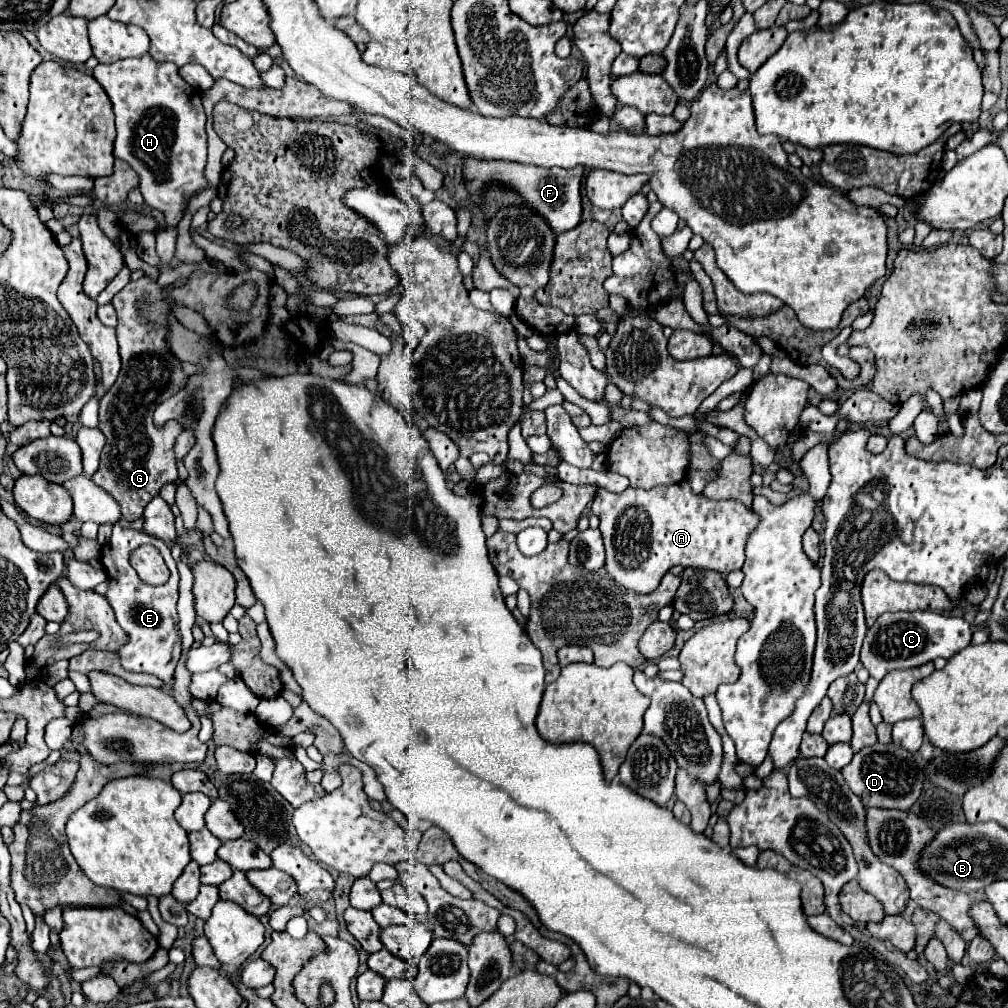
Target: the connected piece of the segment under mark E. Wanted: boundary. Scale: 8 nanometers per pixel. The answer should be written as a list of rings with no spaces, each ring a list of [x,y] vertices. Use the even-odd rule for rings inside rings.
[[[115,523],[111,539],[101,549],[101,563],[107,573],[107,583],[109,583],[105,597],[115,611],[117,623],[121,625],[121,629],[129,637],[129,641],[119,649],[121,665],[127,671],[151,673],[151,675],[163,679],[165,683],[169,683],[173,679],[175,665],[181,657],[181,633],[179,633],[179,617],[177,617],[179,573],[175,567],[175,559],[171,557],[169,545],[157,537],[147,535],[145,531],[135,531],[135,529],[121,527],[119,523]],[[145,543],[151,543],[159,549],[159,553],[165,559],[165,565],[171,571],[171,577],[165,585],[153,587],[153,585],[143,583],[129,563],[131,551],[139,545],[145,545]]]

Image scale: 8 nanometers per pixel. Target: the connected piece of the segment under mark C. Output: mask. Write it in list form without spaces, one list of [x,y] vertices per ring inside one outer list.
[[[935,611],[887,613],[869,627],[861,649],[861,663],[875,679],[883,679],[893,669],[911,669],[937,657],[949,659],[971,643],[971,625],[961,617],[951,617]]]

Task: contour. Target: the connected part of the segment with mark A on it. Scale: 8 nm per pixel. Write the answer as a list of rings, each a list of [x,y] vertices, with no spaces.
[[[687,481],[649,491],[627,487],[623,493],[597,487],[591,509],[601,519],[599,531],[605,541],[609,575],[635,593],[655,591],[673,565],[715,569],[719,573],[741,569],[747,535],[759,523],[759,515],[743,503],[707,499],[703,493],[693,493]]]

